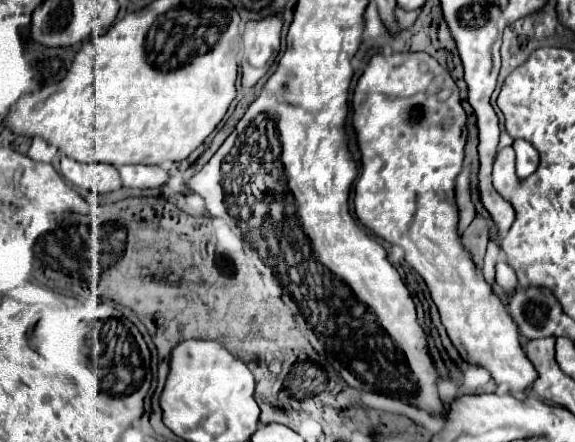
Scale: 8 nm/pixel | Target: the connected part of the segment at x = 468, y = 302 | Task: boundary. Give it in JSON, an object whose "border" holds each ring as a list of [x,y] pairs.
{"border":[[[394,53],[384,57],[374,55],[362,77],[356,83],[352,107],[352,125],[358,135],[362,151],[362,173],[356,183],[354,211],[362,225],[374,231],[378,237],[392,245],[400,245],[406,253],[406,261],[418,271],[430,289],[432,301],[438,307],[442,325],[462,359],[486,367],[498,385],[506,385],[514,395],[524,393],[536,379],[536,369],[528,361],[518,341],[518,329],[508,315],[504,303],[496,297],[486,283],[482,269],[472,261],[472,255],[460,241],[458,233],[458,207],[456,207],[456,175],[462,171],[464,139],[462,129],[466,125],[466,111],[452,109],[452,97],[458,97],[458,87],[444,67],[426,53]]]}

